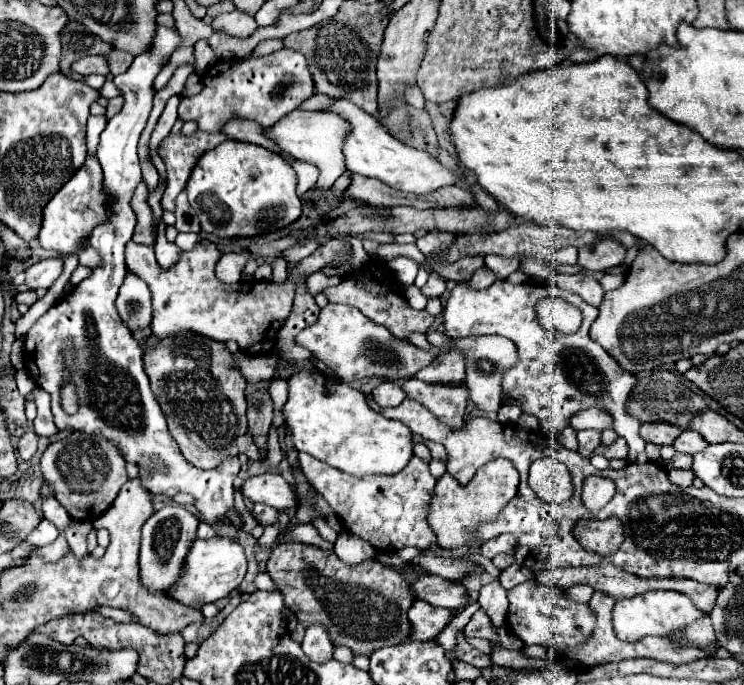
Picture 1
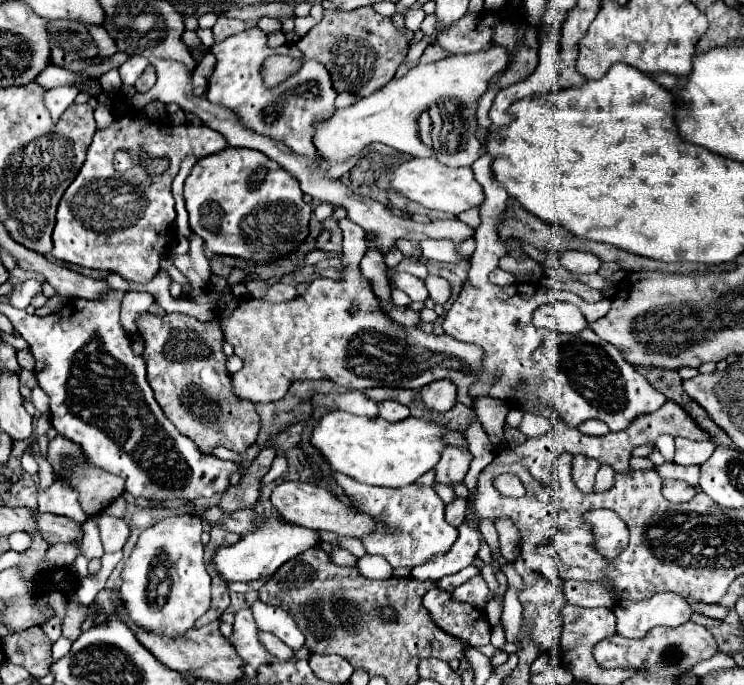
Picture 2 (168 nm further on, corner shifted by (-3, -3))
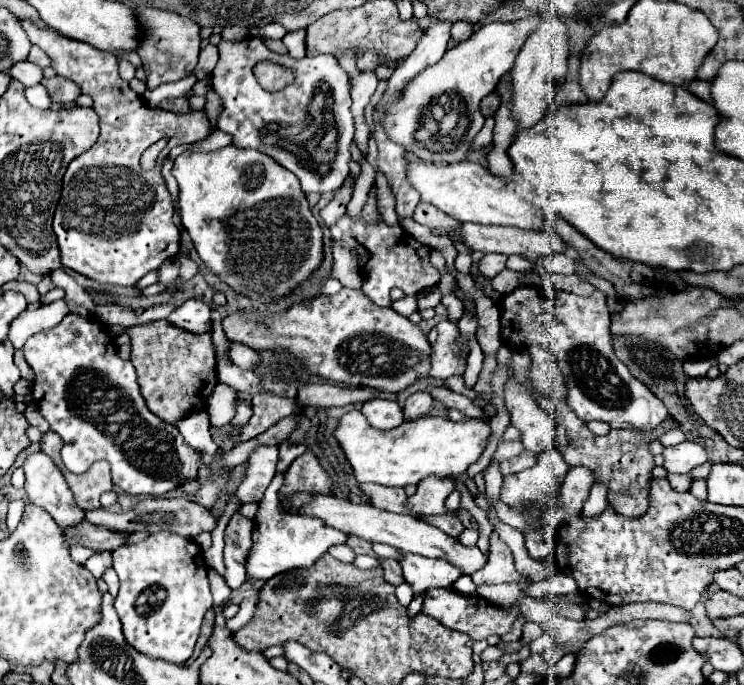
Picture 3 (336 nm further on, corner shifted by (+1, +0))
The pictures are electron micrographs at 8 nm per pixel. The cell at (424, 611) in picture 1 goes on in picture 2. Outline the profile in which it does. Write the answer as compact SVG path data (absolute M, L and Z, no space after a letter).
M433 588L423 596L423 606L443 632L465 640L471 646L489 644L491 628L481 610L469 604L453 602L449 594L439 588Z

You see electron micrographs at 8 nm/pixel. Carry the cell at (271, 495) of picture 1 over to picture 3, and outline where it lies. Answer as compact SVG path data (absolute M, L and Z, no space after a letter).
M297 493L297 495L293 495L291 503L299 513L319 517L325 523L331 523L331 527L337 527L341 531L349 531L349 535L357 535L357 537L367 539L371 543L387 543L387 545L397 547L397 549L407 551L407 553L417 553L417 555L431 557L431 559L447 559L463 575L473 575L475 571L479 571L487 563L487 555L479 547L465 547L457 539L445 535L441 529L437 529L437 527L433 527L421 519L415 519L411 515L397 515L397 513L381 511L373 505L357 505L357 503L345 501L345 499L339 499L333 495L313 497L313 495Z

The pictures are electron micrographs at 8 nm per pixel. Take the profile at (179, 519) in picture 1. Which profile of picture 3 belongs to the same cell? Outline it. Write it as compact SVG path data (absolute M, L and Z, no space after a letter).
M151 533L145 541L113 551L113 569L119 577L115 611L127 643L151 659L183 665L199 637L205 613L213 607L207 567L199 545L173 533Z

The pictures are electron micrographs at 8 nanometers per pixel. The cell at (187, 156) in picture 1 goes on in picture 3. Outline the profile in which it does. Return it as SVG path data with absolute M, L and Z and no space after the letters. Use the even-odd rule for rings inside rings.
M21 21L21 27L29 35L29 41L49 55L57 75L75 81L81 87L81 93L93 99L93 109L99 115L101 125L97 143L87 153L79 155L63 177L63 191L53 219L61 263L63 267L105 285L135 287L145 273L159 269L161 263L171 257L169 249L173 249L173 255L177 253L179 229L171 219L173 205L161 177L161 165L173 147L205 139L209 133L207 113L195 109L171 113L147 107L129 83L119 77L115 55L61 37L31 21ZM165 135L171 139L159 153L157 165L153 171L143 171L139 165L141 153Z

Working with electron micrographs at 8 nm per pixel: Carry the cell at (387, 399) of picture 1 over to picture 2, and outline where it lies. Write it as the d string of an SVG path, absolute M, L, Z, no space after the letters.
M385 400L385 402L379 402L379 416L389 422L397 422L397 420L403 420L409 416L409 408L395 402L395 400Z

